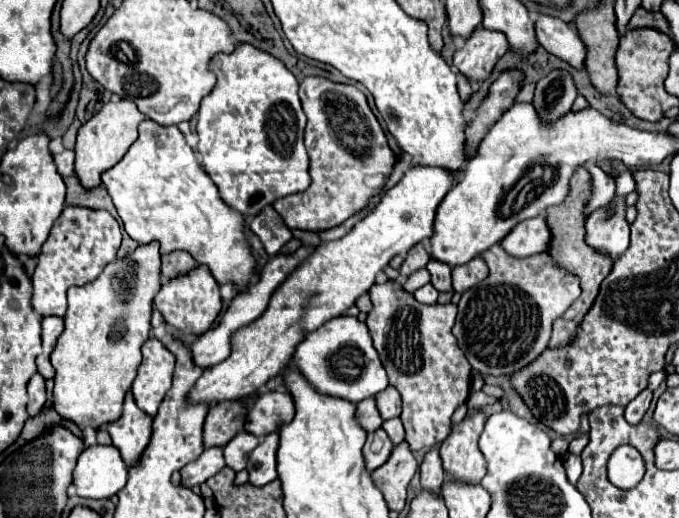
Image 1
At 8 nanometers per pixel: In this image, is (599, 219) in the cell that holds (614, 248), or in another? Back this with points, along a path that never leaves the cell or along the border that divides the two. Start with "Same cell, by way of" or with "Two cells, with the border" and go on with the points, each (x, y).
Same cell, by way of (602, 235)

